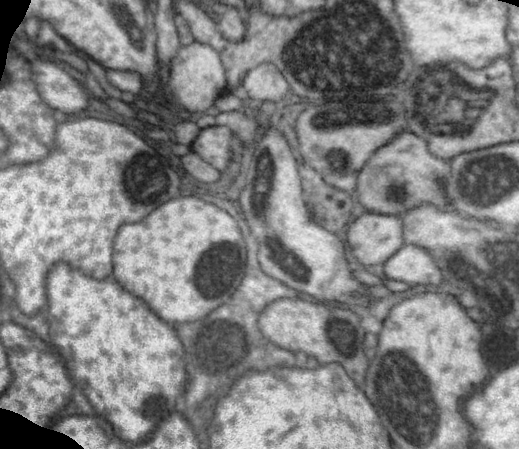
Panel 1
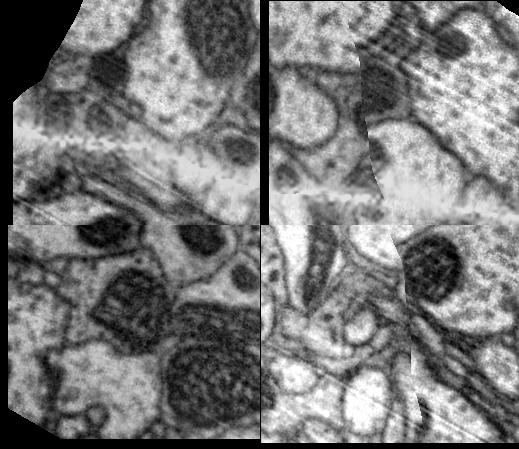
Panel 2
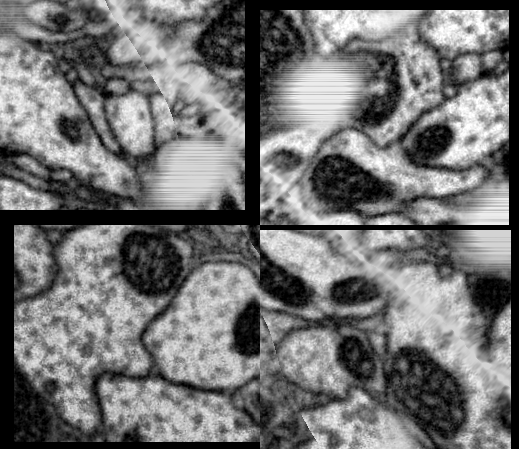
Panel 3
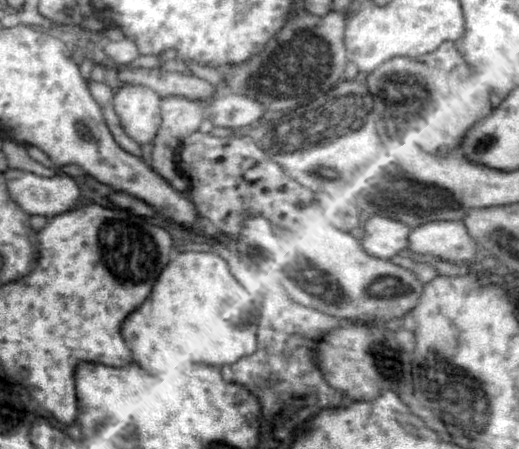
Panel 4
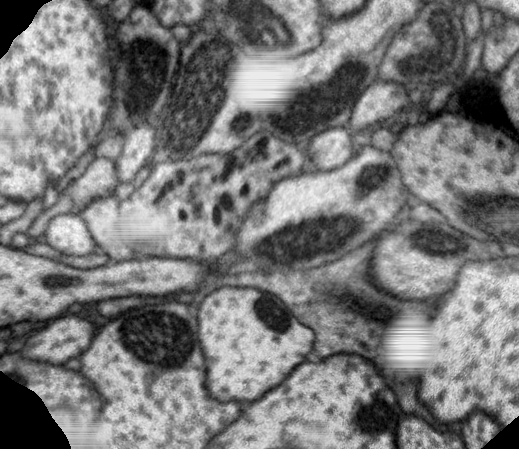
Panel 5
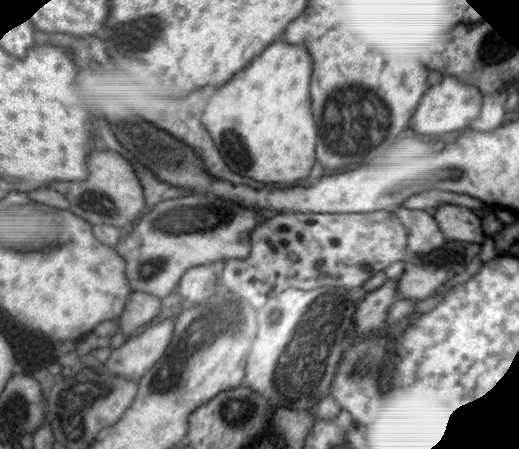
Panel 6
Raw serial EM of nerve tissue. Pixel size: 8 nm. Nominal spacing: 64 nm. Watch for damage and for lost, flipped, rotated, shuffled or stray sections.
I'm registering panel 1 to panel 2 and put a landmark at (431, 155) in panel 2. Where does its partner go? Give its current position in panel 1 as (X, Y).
(151, 292)

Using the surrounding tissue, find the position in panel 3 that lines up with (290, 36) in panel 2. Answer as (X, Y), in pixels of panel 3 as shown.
(354, 415)

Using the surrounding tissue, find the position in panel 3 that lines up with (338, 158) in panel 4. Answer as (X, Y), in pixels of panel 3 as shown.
(305, 144)

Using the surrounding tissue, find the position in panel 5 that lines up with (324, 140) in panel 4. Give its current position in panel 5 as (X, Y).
(213, 104)

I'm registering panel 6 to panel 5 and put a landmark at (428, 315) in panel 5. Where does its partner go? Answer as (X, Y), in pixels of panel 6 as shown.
(105, 137)

